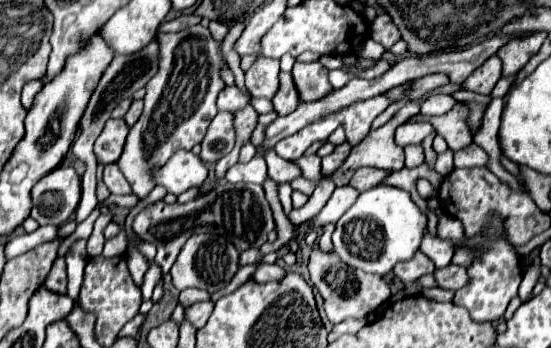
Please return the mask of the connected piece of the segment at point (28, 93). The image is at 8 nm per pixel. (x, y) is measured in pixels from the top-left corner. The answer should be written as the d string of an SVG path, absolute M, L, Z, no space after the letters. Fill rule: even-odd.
M34 80L34 82L26 84L26 88L22 90L22 104L24 104L26 110L29 110L30 106L32 106L32 100L36 96L36 92L40 90L40 86L42 86L42 80Z

